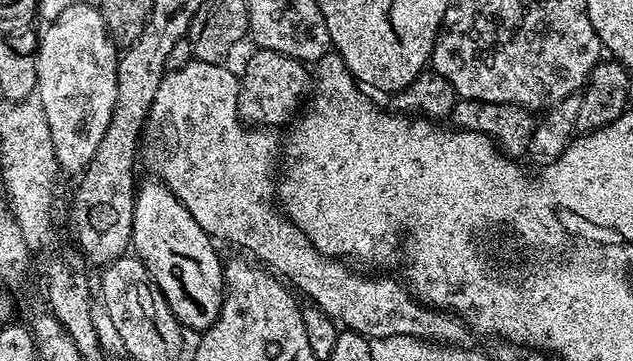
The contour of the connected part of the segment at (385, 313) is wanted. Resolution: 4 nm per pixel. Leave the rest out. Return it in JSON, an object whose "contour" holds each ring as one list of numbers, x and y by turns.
{"contour":[[190,61,176,71,167,72,158,92,165,101,176,101,175,109,180,107,180,129,184,131,184,127,188,127,188,135,198,135,198,147,186,147,186,151,182,153,178,151,178,161,166,167,163,184,180,199,188,213,211,238,237,243,250,251,250,255,261,264,268,266,279,276,285,275,290,281,294,281,296,289,308,295,308,299,327,316,363,337,376,339,408,334,410,337,444,345,462,345,467,342,465,340,470,336,469,326,458,316,423,305,400,281,398,283,388,277,376,279,362,276,352,271,347,262,324,256,311,240,281,213,276,202,279,146,277,149,267,130,245,125,238,116,239,78,232,75,222,63,213,65,203,61]]}

